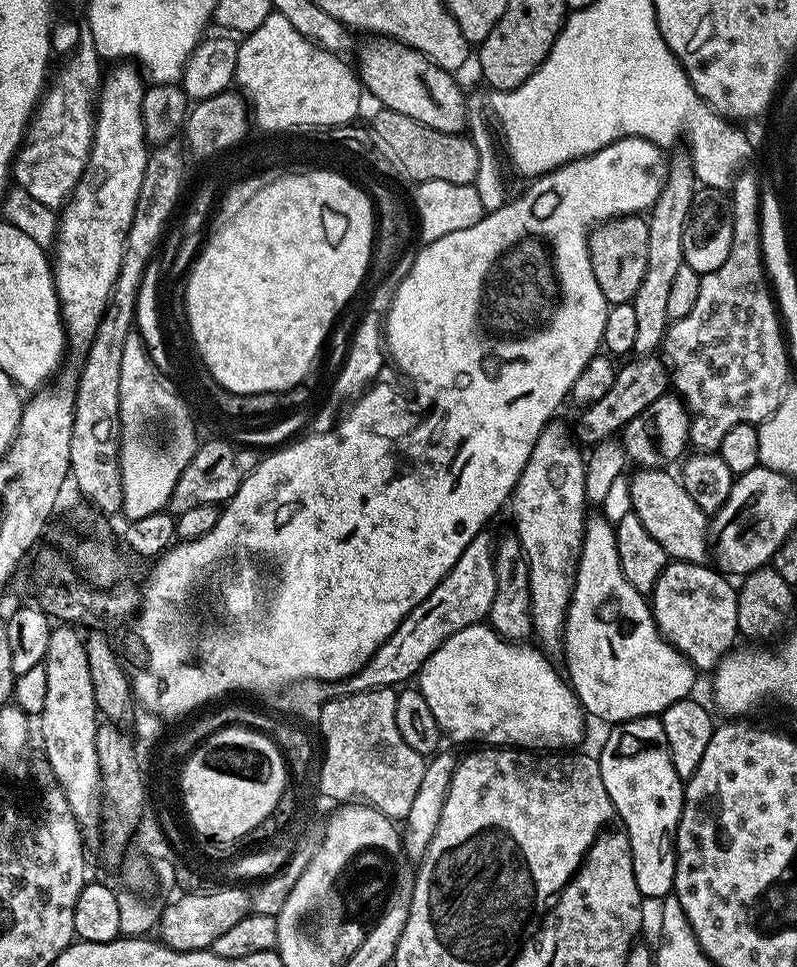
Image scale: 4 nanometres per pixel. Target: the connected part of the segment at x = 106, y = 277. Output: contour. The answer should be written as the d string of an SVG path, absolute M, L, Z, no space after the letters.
M120 62L112 73L103 77L98 109L96 129L92 139L92 149L88 155L88 167L84 177L72 191L72 196L58 216L56 242L54 245L54 267L52 277L56 279L56 293L60 299L60 314L64 318L64 330L71 351L83 354L92 344L94 334L102 322L108 302L112 298L114 282L118 270L122 270L122 258L128 249L130 226L134 222L134 206L138 206L138 190L142 190L142 174L146 174L146 162L150 155L149 145L144 139L142 122L142 98L146 87L141 69L132 62Z

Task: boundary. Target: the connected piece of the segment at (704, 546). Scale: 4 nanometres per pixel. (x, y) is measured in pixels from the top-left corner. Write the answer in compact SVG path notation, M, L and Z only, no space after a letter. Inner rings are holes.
M636 470L636 473L631 473L632 511L636 513L642 526L646 526L646 530L656 539L658 546L662 546L662 550L666 550L666 554L673 561L681 560L687 564L703 564L710 556L709 513L703 512L698 506L698 502L694 502L694 498L690 498L690 494L686 494L683 483L677 477L675 480L668 472L671 471Z

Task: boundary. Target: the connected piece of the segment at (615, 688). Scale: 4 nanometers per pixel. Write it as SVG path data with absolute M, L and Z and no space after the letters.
M597 514L584 526L584 545L580 548L580 561L576 564L576 581L568 617L564 623L562 657L568 662L567 681L580 705L589 717L597 716L608 726L624 724L647 716L660 716L674 702L689 699L696 684L697 669L693 668L673 644L660 633L652 613L652 605L645 593L634 590L622 574L618 562L618 546L613 521Z

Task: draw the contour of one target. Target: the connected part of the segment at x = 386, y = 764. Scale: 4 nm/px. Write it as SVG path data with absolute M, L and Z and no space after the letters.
M375 688L369 692L349 692L347 694L337 695L331 700L327 700L319 709L320 726L318 732L320 736L328 738L328 763L324 767L323 787L324 792L331 793L332 796L349 797L351 795L360 795L371 799L372 807L386 814L394 822L403 821L406 814L410 814L410 805L418 795L422 783L422 774L424 773L425 757L420 756L398 734L396 742L356 742L356 744L334 744L332 740L332 720L396 720L394 710L396 709L396 688Z

